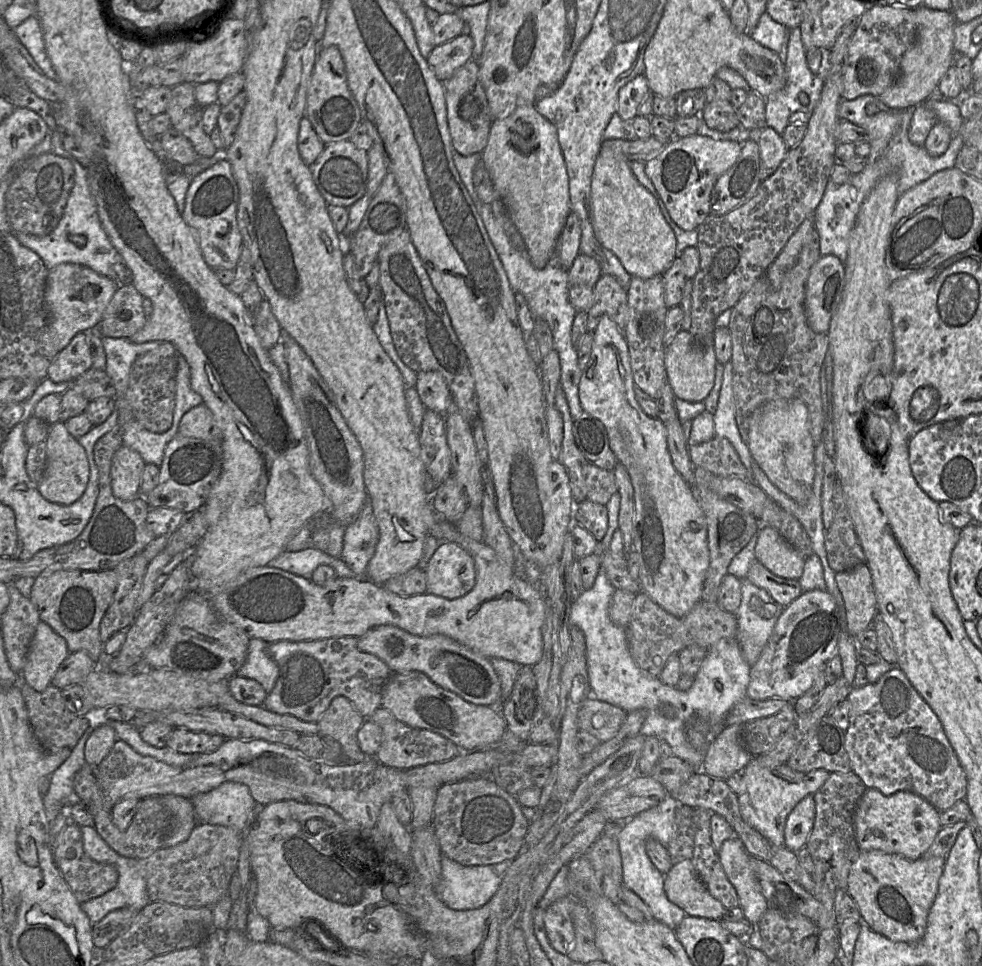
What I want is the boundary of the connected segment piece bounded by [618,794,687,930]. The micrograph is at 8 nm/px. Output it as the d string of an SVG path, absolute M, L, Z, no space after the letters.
M668 794L659 805L625 821L623 829L618 835L623 884L648 906L655 920L664 923L673 930L677 929L687 914L684 910L669 901L664 890L665 875L649 859L645 850L645 841L647 838L653 837L667 848L672 838L675 811L678 806L679 803L677 800Z

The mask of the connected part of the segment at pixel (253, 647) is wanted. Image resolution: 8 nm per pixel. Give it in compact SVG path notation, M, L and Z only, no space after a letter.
M251 638L246 659L235 675L256 680L267 693L272 691L279 674L278 665L268 651L269 644L271 643Z

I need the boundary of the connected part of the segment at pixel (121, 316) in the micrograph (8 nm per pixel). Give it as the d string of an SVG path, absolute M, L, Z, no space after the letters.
M133 284L120 285L102 316L102 337L130 339L142 329L147 321L143 299Z

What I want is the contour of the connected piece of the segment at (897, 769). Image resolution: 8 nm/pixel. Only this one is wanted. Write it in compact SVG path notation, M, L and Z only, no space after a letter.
M898 666L883 674L875 683L867 683L862 687L853 686L848 700L850 718L849 727L845 731L845 749L852 771L867 788L878 789L886 796L900 790L912 791L926 799L939 812L966 798L966 773L941 721Z

